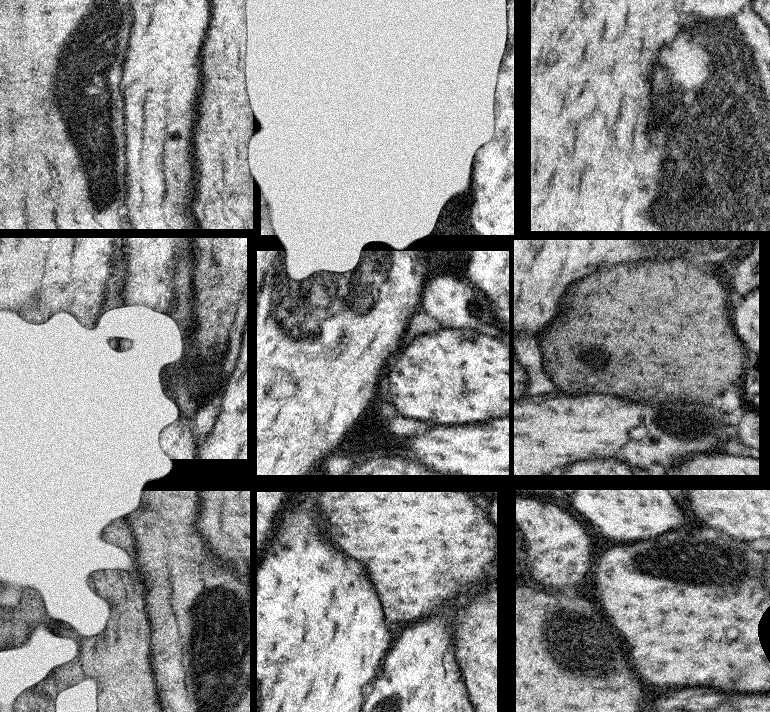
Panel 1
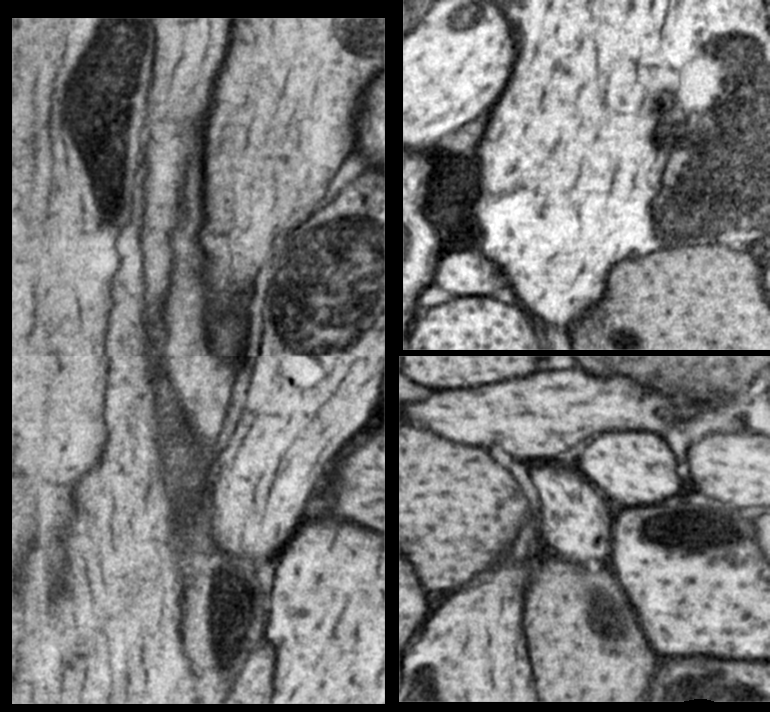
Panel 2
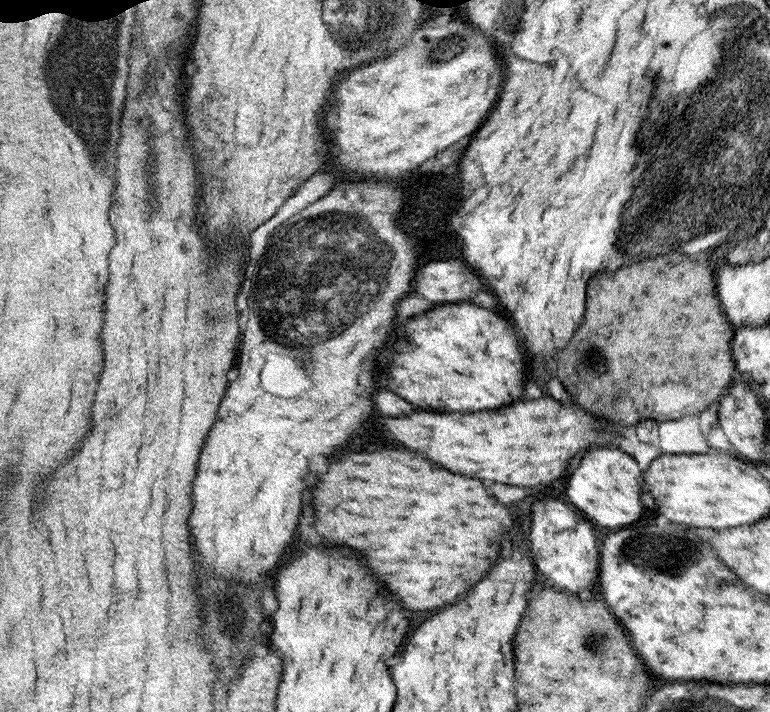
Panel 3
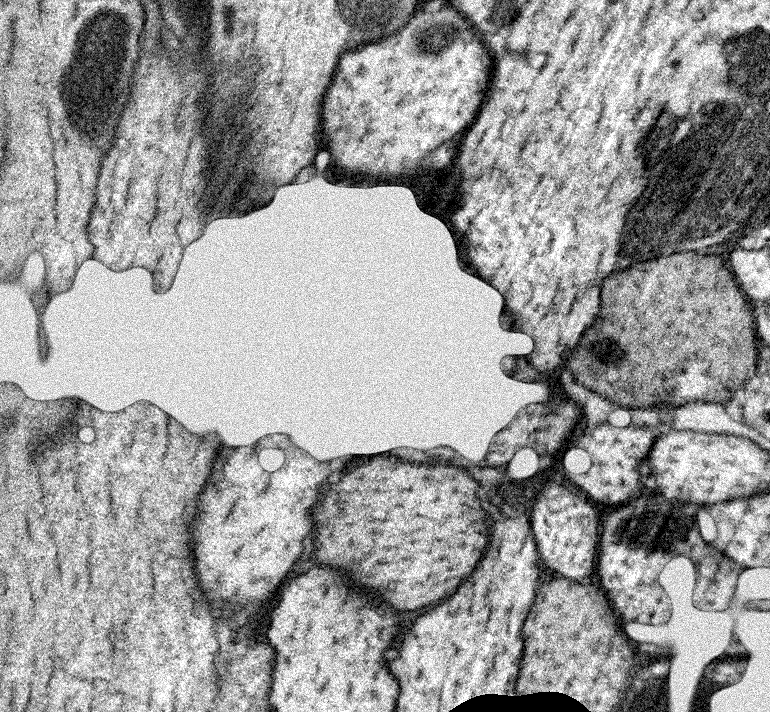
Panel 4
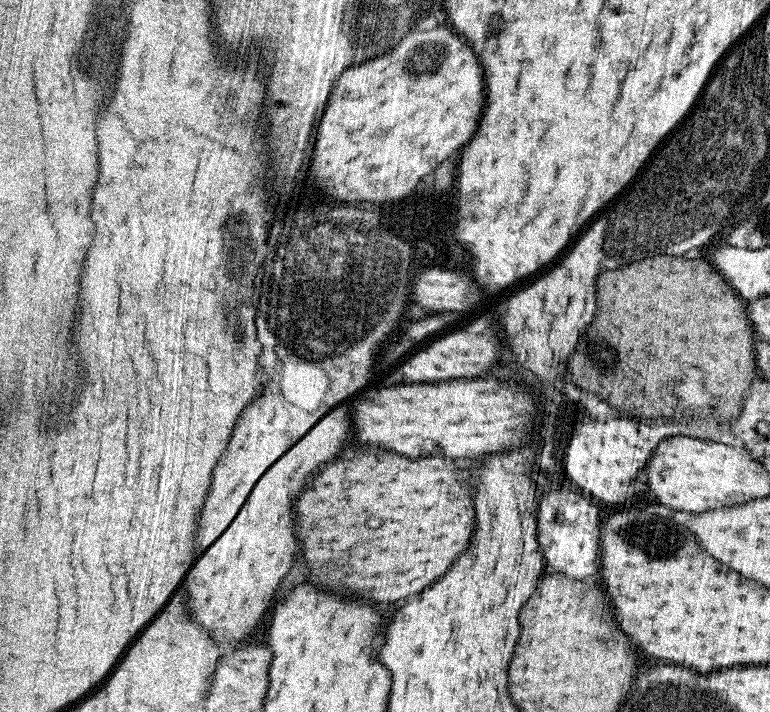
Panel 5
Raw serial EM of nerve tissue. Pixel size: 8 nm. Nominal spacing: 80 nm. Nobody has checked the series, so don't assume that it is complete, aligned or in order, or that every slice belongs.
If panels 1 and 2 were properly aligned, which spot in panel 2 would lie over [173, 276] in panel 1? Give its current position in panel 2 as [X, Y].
[178, 313]

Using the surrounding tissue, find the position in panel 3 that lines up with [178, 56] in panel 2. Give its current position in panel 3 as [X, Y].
[155, 41]

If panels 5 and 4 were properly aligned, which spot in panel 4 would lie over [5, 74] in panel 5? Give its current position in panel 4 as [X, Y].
[4, 102]

